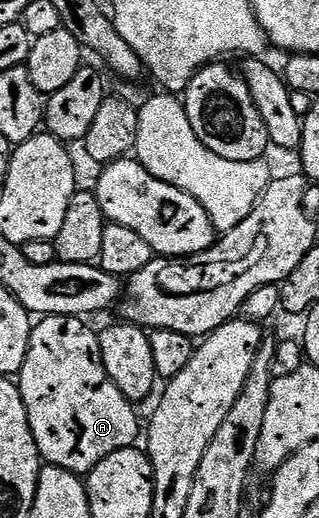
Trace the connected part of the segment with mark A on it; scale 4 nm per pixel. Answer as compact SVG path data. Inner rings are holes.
M43 316L31 327L28 354L16 383L28 414L30 429L38 447L38 455L47 465L63 468L85 477L108 454L135 447L140 440L138 412L127 396L120 394L116 382L104 370L98 332L90 329L85 319L76 316Z

